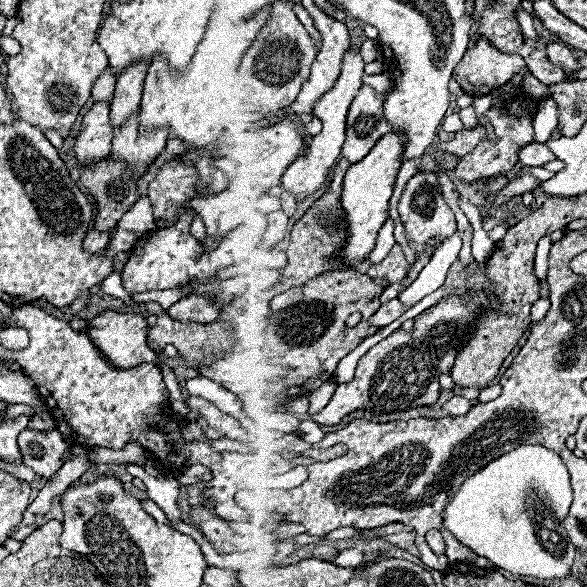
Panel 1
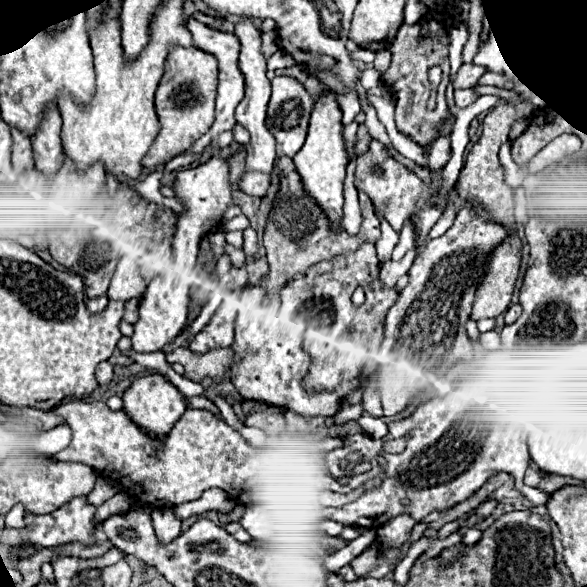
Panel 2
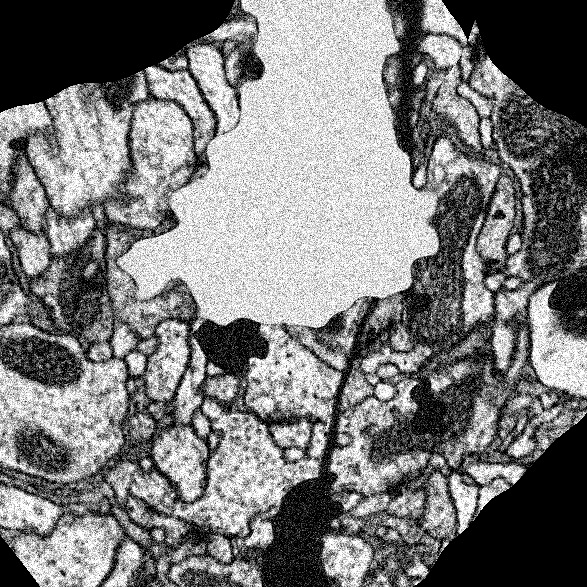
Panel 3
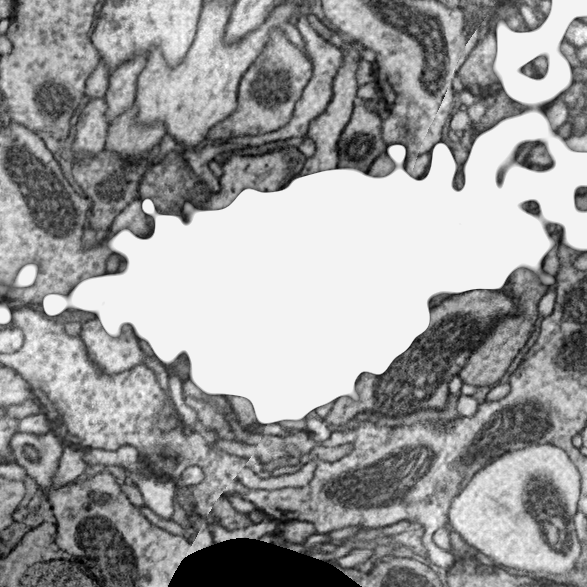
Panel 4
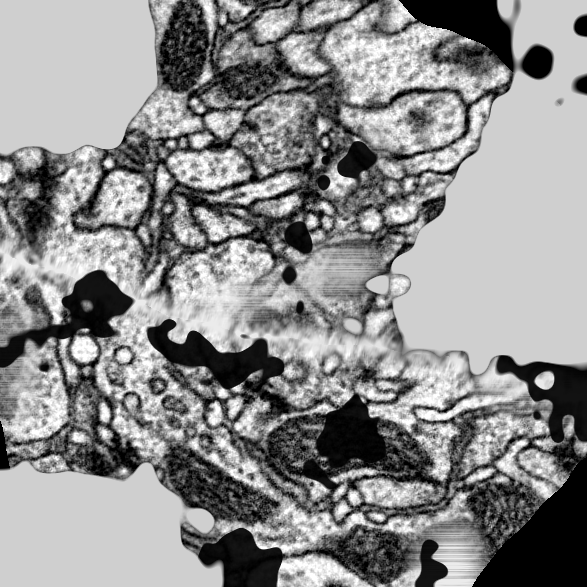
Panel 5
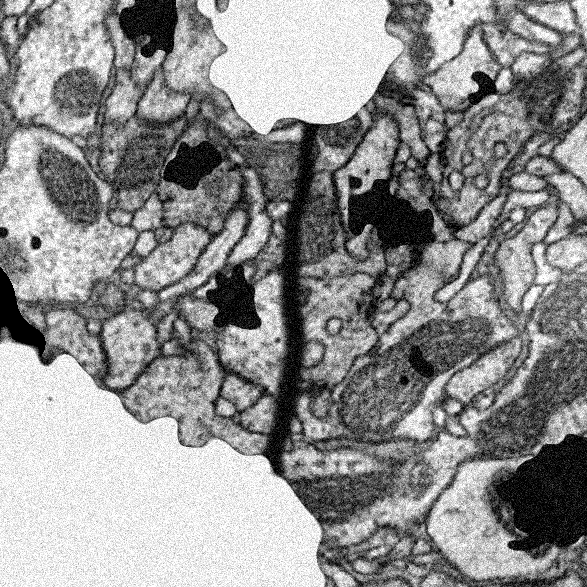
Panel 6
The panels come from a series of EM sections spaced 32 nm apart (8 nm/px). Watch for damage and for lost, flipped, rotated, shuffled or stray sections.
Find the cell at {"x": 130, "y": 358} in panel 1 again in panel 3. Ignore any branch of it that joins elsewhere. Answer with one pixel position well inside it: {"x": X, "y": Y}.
{"x": 179, "y": 453}

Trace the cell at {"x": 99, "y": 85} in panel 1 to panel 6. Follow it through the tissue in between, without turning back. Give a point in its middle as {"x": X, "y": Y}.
{"x": 126, "y": 51}

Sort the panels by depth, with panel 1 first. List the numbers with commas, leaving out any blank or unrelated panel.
1, 4, 2, 5, 6, 3

